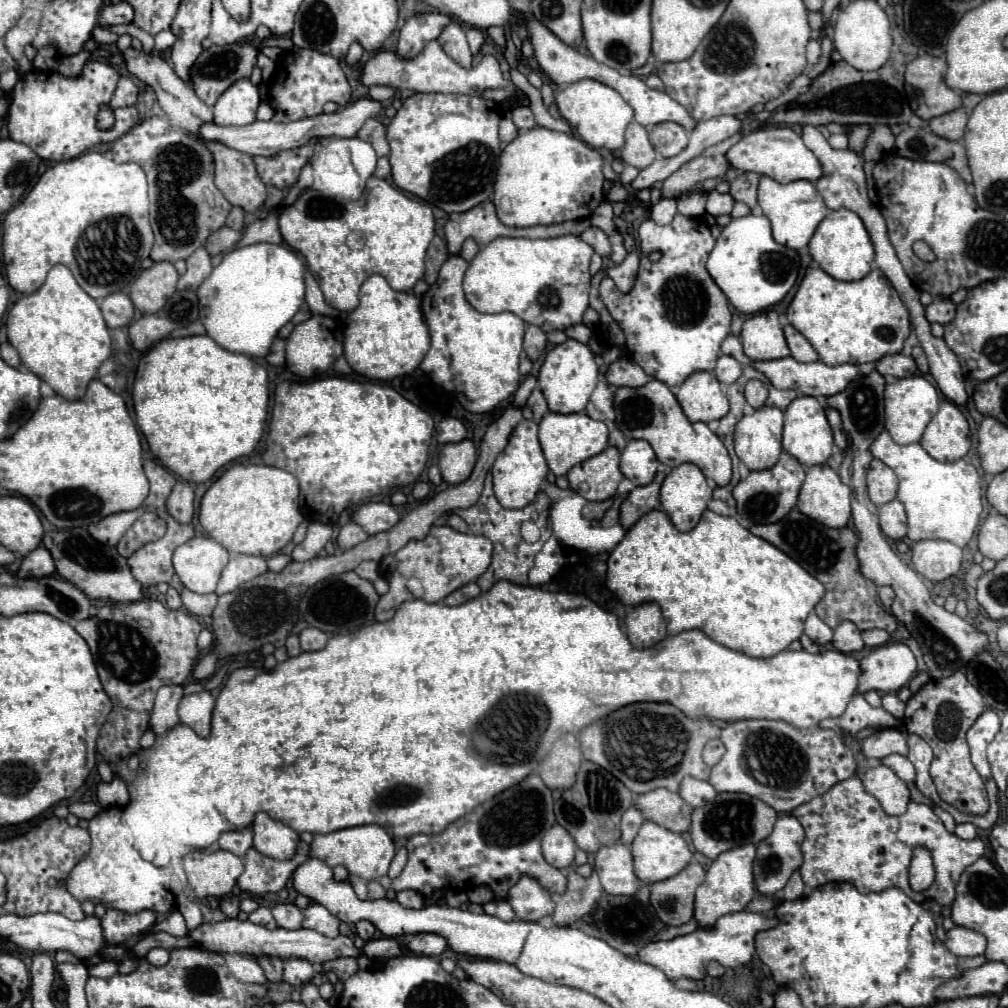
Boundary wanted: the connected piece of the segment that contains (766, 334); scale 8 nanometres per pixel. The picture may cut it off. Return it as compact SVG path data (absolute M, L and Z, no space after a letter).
M762 311L746 319L740 337L744 353L752 361L770 361L790 355L776 311Z

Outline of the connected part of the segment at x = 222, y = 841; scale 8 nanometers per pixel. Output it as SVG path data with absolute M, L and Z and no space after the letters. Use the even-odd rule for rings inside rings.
M242 829L242 831L224 833L224 835L218 839L218 845L220 845L220 849L232 851L234 855L244 857L246 851L252 847L252 831L250 831L250 829Z

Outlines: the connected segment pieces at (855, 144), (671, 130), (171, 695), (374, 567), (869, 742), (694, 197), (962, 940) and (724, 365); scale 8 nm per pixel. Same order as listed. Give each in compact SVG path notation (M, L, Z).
M856 125L856 127L846 127L846 135L850 141L850 149L856 153L862 153L864 145L866 145L866 135L870 135L872 127L864 127L864 125Z
M670 121L648 127L648 137L656 153L660 153L662 157L674 157L688 145L688 131Z
M164 685L156 693L154 709L150 715L150 727L156 735L164 735L168 729L178 725L178 703L184 697L182 685Z
M364 561L364 563L360 563L354 571L356 571L362 579L368 579L368 581L376 581L376 579L378 579L378 563L376 563L376 561Z
M884 729L872 737L866 737L862 741L862 753L872 759L882 759L886 755L898 753L898 755L908 755L908 745L906 745L906 735L898 729Z
M704 191L680 195L678 211L686 217L702 217L702 215L706 215L706 199L708 199L708 193L704 193Z
M952 927L946 933L946 947L956 957L976 957L982 955L986 949L986 939L982 933L976 933L966 927Z
M720 355L714 373L716 373L720 383L730 385L730 383L734 383L742 375L742 365L734 357L730 357L730 355Z

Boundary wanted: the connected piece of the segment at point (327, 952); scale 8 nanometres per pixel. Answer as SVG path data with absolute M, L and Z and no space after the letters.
M226 919L220 923L204 923L200 927L196 927L194 931L190 931L190 937L194 941L200 943L202 949L208 951L218 951L218 953L242 953L242 955L270 955L270 957L278 957L278 959L288 959L288 957L300 957L300 959L308 959L310 963L326 963L338 957L358 957L360 949L354 947L354 941L346 935L338 935L334 939L320 935L318 931L312 929L296 929L296 931L288 931L288 929L264 929L260 925L254 925L250 921L238 921L238 919Z

